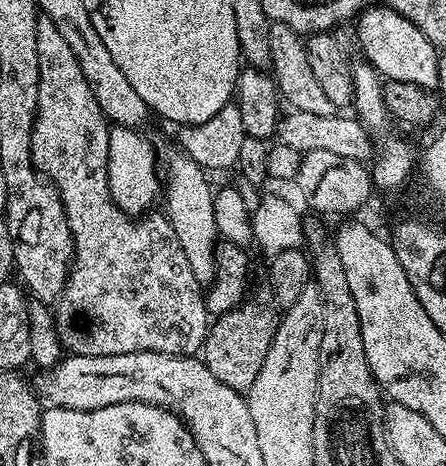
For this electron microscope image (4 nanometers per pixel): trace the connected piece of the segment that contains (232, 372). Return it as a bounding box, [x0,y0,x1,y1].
[201,302,280,393]

